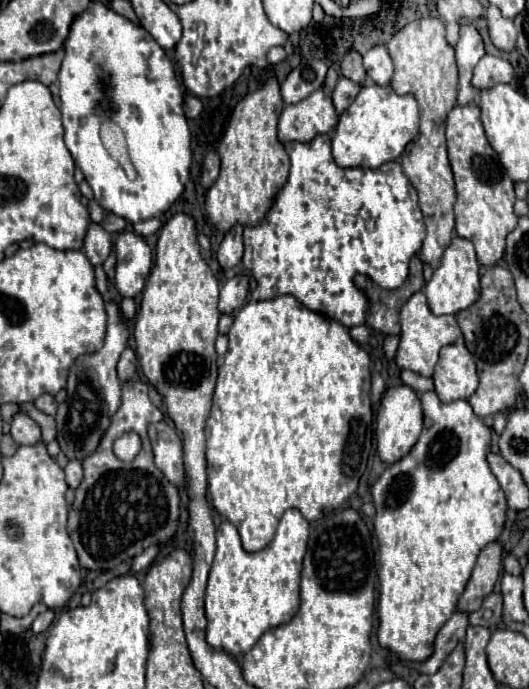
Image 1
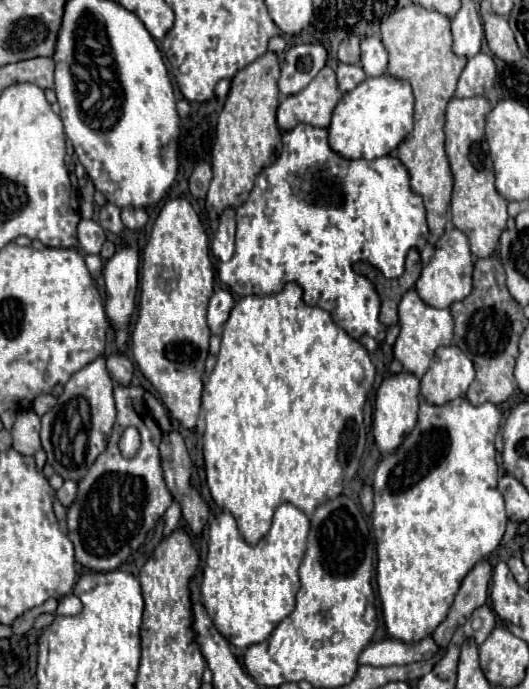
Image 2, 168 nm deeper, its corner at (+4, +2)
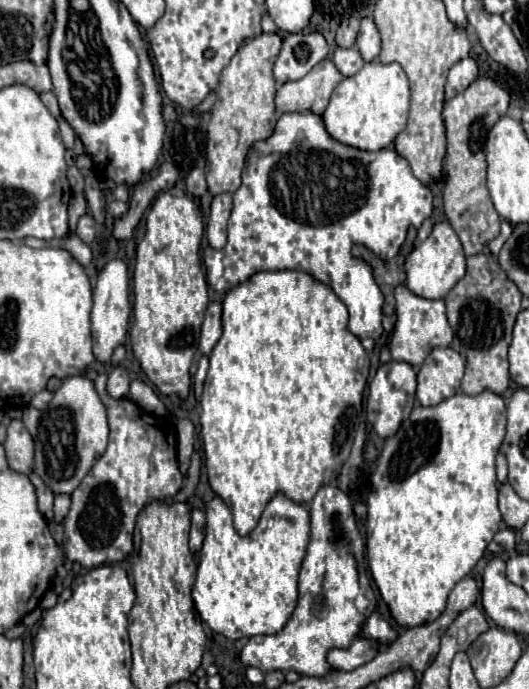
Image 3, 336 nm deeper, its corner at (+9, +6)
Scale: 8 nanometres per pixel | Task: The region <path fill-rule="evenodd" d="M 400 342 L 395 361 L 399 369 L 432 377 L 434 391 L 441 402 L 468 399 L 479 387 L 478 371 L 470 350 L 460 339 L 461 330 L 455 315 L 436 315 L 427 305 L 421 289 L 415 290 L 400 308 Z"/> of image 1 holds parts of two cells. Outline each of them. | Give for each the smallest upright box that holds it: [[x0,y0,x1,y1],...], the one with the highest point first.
[[395,289,461,377],[432,340,479,402]]

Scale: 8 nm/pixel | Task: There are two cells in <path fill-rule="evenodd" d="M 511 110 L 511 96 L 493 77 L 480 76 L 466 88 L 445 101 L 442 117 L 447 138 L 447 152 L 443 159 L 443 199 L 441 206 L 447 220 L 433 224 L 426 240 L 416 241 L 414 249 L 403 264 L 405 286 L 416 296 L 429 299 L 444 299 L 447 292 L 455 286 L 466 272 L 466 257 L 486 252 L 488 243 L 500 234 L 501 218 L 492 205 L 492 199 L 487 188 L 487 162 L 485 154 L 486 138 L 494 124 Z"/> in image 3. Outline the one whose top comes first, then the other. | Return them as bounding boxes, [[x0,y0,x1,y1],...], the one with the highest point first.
[[441,76,511,256],[403,222,466,299]]

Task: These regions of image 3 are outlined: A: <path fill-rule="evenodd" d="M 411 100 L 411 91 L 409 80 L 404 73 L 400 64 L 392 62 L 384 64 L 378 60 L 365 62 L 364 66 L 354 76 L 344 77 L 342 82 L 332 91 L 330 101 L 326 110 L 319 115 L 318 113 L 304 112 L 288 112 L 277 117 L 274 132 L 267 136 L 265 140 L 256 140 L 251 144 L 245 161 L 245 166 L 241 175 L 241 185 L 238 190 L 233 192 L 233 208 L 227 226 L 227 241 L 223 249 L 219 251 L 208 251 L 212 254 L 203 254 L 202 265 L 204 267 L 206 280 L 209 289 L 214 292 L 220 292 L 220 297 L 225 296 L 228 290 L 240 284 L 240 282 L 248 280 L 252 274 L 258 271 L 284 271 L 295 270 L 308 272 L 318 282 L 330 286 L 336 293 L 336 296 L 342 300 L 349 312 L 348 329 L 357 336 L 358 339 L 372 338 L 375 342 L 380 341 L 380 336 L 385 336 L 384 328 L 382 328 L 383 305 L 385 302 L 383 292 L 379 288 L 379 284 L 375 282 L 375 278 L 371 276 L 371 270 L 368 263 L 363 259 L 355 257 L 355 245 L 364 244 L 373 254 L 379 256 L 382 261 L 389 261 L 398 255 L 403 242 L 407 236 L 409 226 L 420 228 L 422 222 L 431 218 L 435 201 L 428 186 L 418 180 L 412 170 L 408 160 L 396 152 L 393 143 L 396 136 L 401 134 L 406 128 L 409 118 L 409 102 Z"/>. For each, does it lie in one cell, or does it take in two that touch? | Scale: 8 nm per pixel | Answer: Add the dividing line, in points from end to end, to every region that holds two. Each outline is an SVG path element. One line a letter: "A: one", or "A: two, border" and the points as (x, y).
A: two, border (321, 115), (325, 129), (343, 143), (365, 150), (377, 150), (389, 145), (392, 146)

